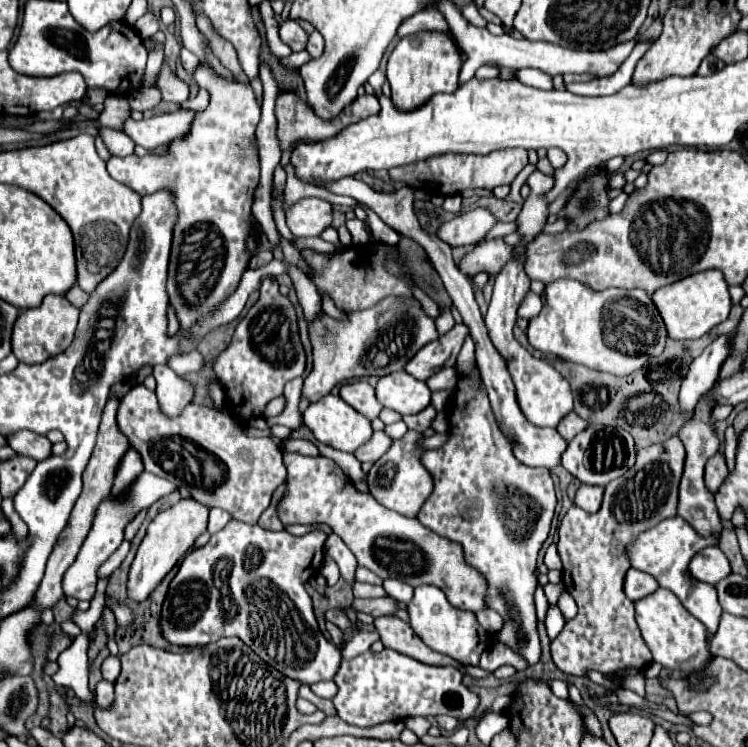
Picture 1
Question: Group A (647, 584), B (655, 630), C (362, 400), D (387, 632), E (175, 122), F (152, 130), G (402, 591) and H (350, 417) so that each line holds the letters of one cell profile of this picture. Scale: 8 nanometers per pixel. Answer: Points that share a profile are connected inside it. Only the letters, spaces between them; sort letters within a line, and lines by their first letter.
A
B
C
D
E F
G
H

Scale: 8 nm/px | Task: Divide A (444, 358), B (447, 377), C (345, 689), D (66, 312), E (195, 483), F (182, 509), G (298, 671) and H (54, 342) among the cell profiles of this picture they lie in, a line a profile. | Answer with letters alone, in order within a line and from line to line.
A
B
C
D H
E
F
G

